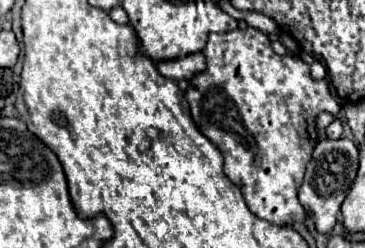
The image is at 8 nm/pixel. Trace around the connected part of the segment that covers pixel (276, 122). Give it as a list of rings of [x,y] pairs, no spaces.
[[[236,28],[224,34],[210,34],[202,54],[206,56],[206,70],[190,80],[186,100],[198,130],[222,152],[224,174],[242,190],[250,212],[258,218],[280,226],[302,222],[306,212],[298,202],[298,188],[312,150],[318,144],[316,116],[320,112],[336,116],[340,110],[340,104],[330,94],[328,82],[312,80],[310,66],[300,58],[278,56],[270,46],[268,36],[256,28]]]

